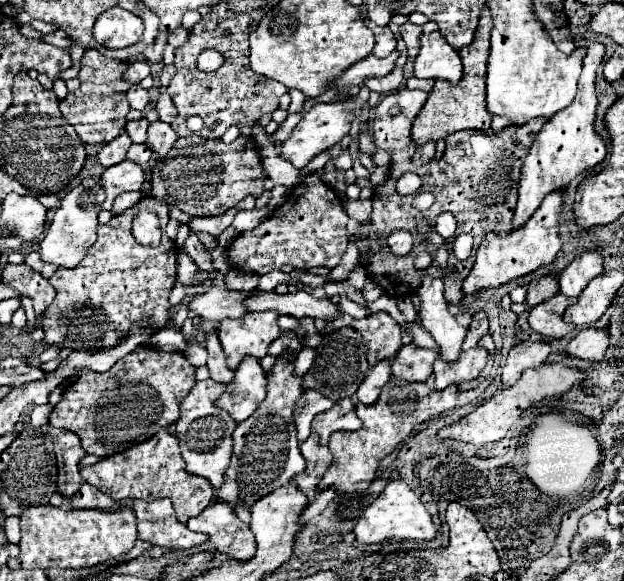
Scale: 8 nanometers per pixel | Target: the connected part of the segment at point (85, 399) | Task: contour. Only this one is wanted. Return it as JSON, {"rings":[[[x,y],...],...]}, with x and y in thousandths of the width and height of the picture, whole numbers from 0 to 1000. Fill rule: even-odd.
{"rings":[[[224,594],[186,621],[176,639],[135,639],[119,659],[112,659],[103,670],[99,690],[83,704],[80,731],[122,745],[138,780],[157,787],[192,780],[285,721],[285,697],[314,659],[311,639],[314,632],[301,625],[295,608],[269,608]]]}

